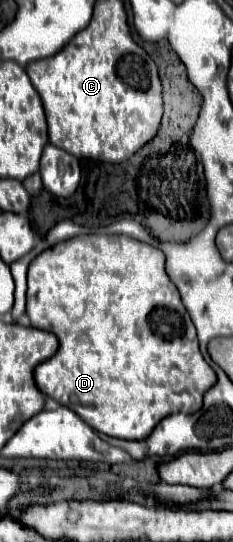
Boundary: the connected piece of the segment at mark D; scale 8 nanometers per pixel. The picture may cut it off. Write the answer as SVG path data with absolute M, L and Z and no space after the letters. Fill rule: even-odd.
M123 218L129 222L137 222L137 238L127 236L127 234L115 234L113 226L117 222L112 222L108 226L103 227L99 233L91 233L86 235L75 236L71 240L59 242L57 246L45 250L43 254L39 254L31 266L29 266L29 274L27 274L27 316L31 318L31 324L35 328L41 330L49 330L59 338L59 350L53 358L45 360L43 364L37 366L35 370L35 382L39 386L39 390L57 400L59 404L65 404L69 408L73 408L93 430L107 434L107 436L115 436L115 438L123 438L123 440L145 440L155 424L159 424L165 416L171 414L193 414L197 410L201 410L203 406L203 394L217 382L217 374L213 372L213 368L205 362L201 350L199 350L199 340L197 340L197 332L195 326L189 318L189 312L185 310L181 296L177 292L177 286L173 282L169 282L167 272L165 272L165 254L158 248L157 242L149 234L142 223L135 218Z

